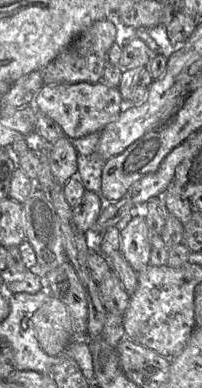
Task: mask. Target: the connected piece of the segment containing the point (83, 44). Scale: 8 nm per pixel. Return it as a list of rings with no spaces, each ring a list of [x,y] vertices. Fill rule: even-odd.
[[[105,19],[93,23],[43,69],[43,82],[48,84],[74,84],[80,82],[97,83],[101,81],[107,54],[115,42],[116,28],[112,21]]]

